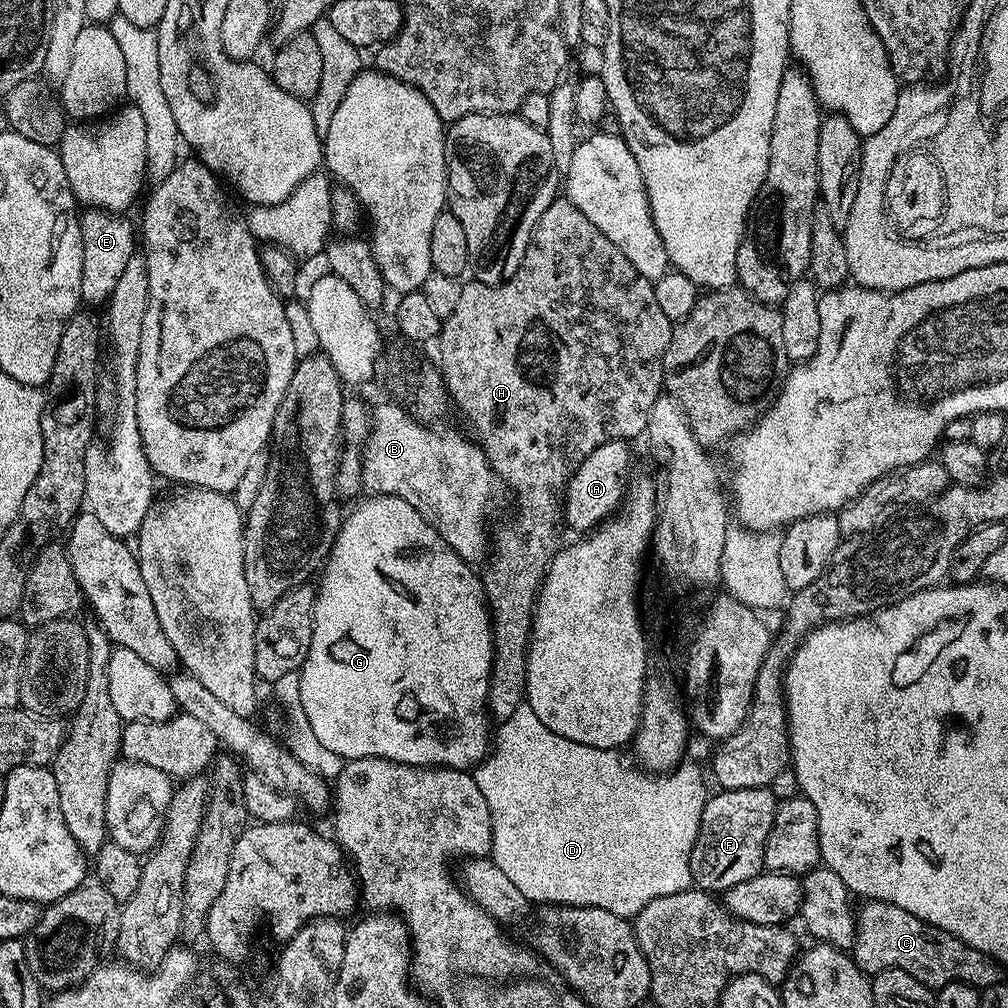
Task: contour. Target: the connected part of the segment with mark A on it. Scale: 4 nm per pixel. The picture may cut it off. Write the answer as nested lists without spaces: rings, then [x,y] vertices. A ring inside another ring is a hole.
[[[611,440],[594,454],[586,457],[578,466],[578,470],[568,479],[568,487],[564,490],[563,503],[568,508],[568,524],[576,534],[587,534],[597,527],[602,521],[606,520],[620,503],[625,503],[626,489],[629,487],[628,467],[632,464],[632,452],[629,441]]]

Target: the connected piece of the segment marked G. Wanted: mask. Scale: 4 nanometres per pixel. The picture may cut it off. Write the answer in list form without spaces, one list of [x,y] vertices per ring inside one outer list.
[[[368,494],[363,497],[352,508],[352,513],[343,517],[340,529],[336,535],[336,540],[332,544],[332,553],[322,565],[322,571],[319,573],[320,584],[316,588],[316,601],[314,602],[314,610],[312,611],[312,637],[310,638],[310,650],[306,654],[303,664],[300,666],[298,673],[298,687],[300,689],[300,701],[302,702],[302,710],[306,710],[306,722],[310,722],[310,730],[314,730],[318,742],[322,742],[322,746],[327,746],[330,750],[334,750],[334,754],[344,757],[345,761],[357,760],[358,758],[366,758],[367,756],[377,756],[383,760],[393,760],[399,764],[409,764],[415,768],[458,768],[461,770],[475,769],[476,765],[488,755],[490,751],[490,728],[488,732],[488,724],[490,725],[490,713],[488,710],[488,691],[490,690],[490,678],[492,677],[492,618],[488,610],[488,599],[484,593],[483,579],[478,575],[477,569],[469,564],[467,560],[456,553],[444,539],[438,534],[438,530],[434,530],[434,526],[430,526],[430,522],[426,522],[426,518],[422,518],[422,514],[418,514],[418,510],[414,510],[414,506],[410,506],[410,502],[402,502],[402,498],[397,496],[377,496]]]

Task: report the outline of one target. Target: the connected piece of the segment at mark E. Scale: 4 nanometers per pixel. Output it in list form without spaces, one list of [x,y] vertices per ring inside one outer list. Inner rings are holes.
[[[88,210],[80,216],[80,233],[82,234],[82,286],[80,298],[85,305],[103,305],[112,297],[114,286],[118,286],[118,278],[122,278],[122,270],[126,270],[126,262],[138,252],[138,232],[124,214]]]

